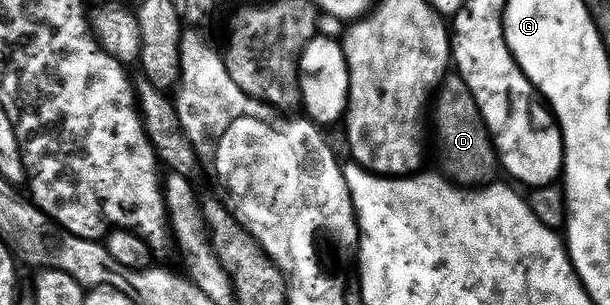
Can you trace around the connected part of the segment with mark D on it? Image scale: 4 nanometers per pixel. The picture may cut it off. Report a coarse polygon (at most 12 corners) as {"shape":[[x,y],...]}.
{"shape":[[459,74],[445,75],[430,120],[443,175],[487,185],[498,157]]}

